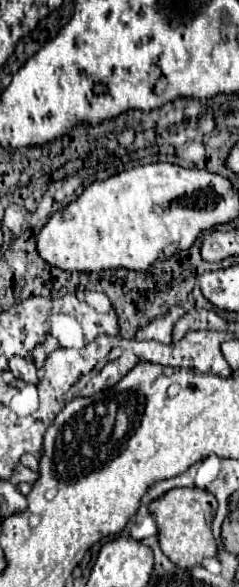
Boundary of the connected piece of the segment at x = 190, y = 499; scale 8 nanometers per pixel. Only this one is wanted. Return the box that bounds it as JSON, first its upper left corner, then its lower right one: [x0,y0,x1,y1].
[148,488,216,568]

